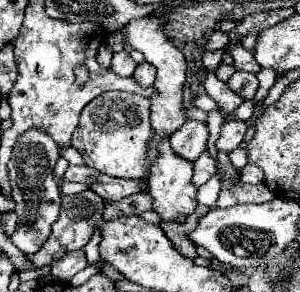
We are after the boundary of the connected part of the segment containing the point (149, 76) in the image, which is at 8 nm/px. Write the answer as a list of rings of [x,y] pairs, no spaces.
[[[141,62],[133,74],[133,78],[141,84],[141,86],[151,86],[155,82],[155,70],[153,66],[149,66],[149,62]]]

